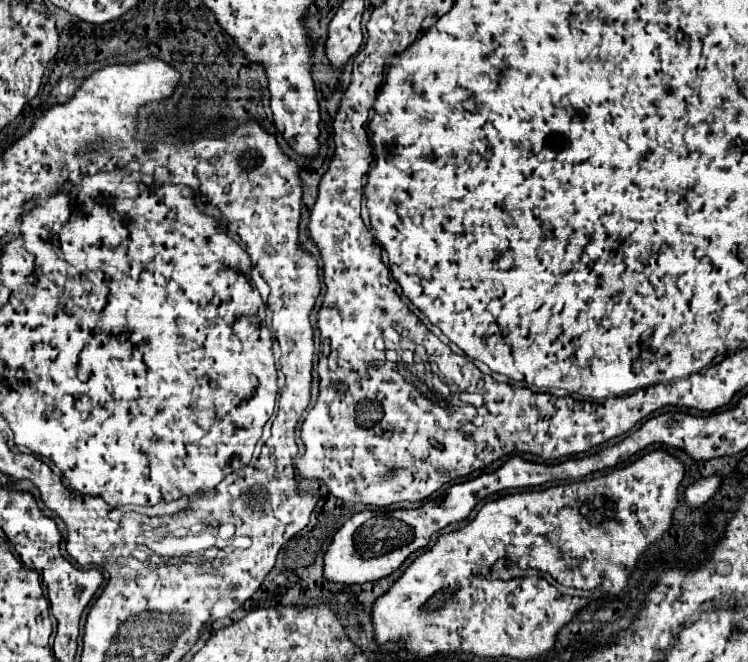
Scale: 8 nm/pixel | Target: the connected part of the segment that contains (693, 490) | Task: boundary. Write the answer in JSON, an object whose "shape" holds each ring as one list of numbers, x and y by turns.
{"shape":[[717,477,699,479,691,487,687,487,687,491,685,491,685,503,691,508,697,508,699,505,707,503,715,495,715,491,719,489,719,483,721,481]]}

